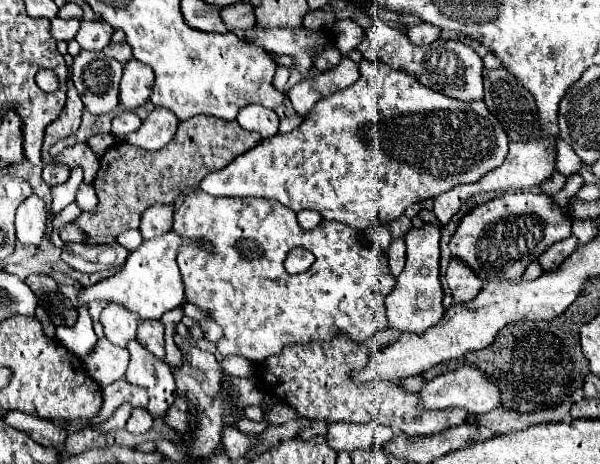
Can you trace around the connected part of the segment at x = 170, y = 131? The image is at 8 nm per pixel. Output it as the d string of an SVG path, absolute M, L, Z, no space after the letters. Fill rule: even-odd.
M154 108L142 126L126 136L126 142L144 150L162 150L176 134L178 118L166 108Z

